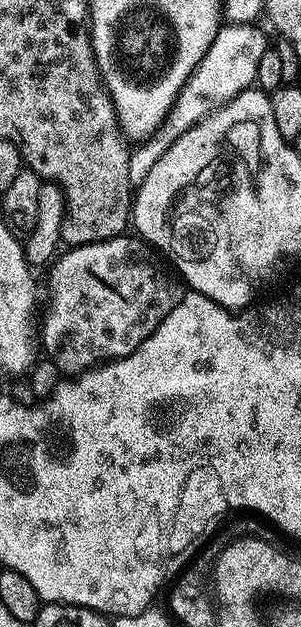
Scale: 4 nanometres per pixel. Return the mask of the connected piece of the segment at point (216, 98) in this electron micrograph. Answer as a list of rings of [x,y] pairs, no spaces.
[[[236,22],[220,25],[213,44],[205,52],[201,64],[191,74],[190,80],[183,86],[177,100],[171,108],[167,120],[148,140],[134,147],[129,156],[129,184],[137,188],[149,176],[153,164],[165,156],[167,149],[173,145],[189,128],[196,126],[205,116],[218,106],[224,106],[243,90],[255,86],[257,64],[261,64],[261,56],[269,49],[267,38],[258,30],[258,25],[250,22]]]

